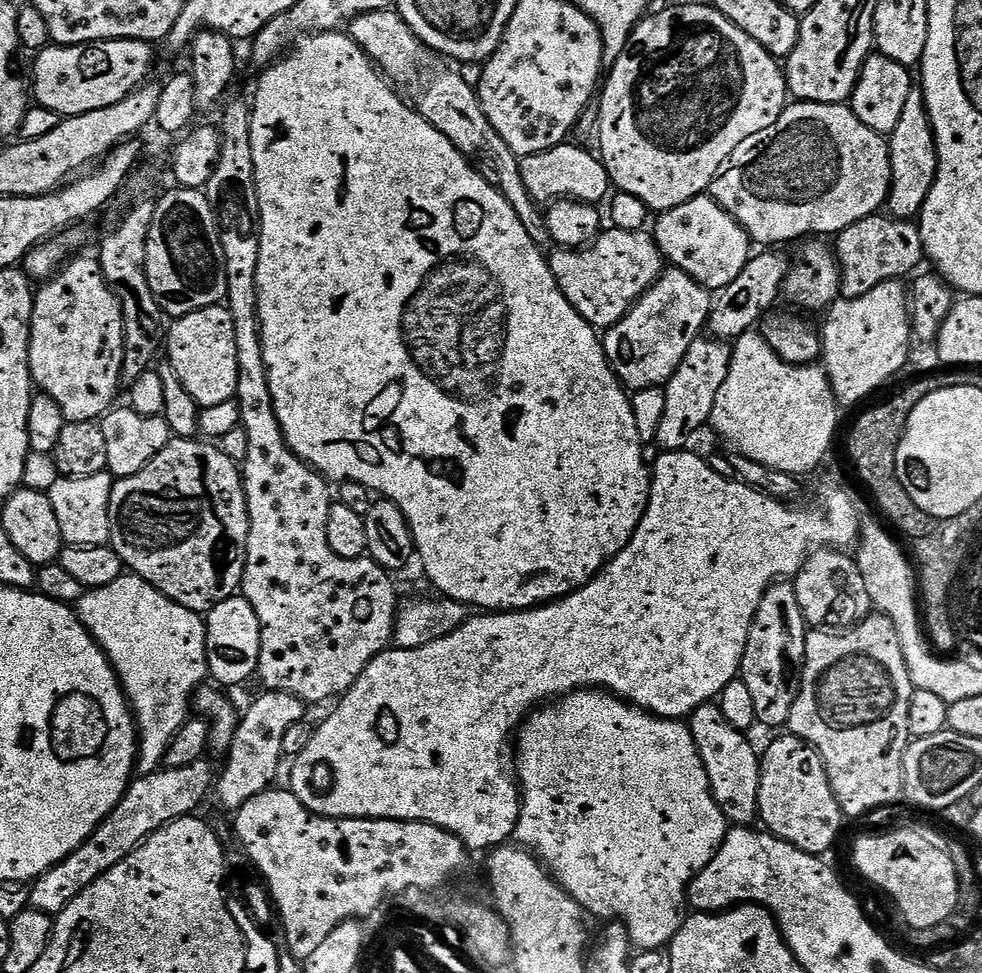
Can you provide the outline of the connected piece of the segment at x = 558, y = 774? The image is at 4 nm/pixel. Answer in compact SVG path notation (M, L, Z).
M581 690L579 692L571 692L569 696L557 699L555 702L549 703L547 706L541 706L535 709L535 711L525 719L524 723L520 725L518 729L518 737L519 736L520 741L517 742L516 748L514 744L514 772L518 777L518 788L522 793L522 799L520 801L520 817L516 823L516 831L514 833L515 843L537 857L540 863L548 869L552 879L555 880L561 888L564 888L571 894L574 898L574 902L578 902L583 906L585 913L592 915L593 912L594 915L601 916L603 919L602 921L604 922L611 920L620 921L620 923L628 928L633 943L638 945L641 949L663 949L665 945L671 941L674 935L674 923L672 924L672 920L677 919L676 921L679 921L681 919L680 911L682 911L683 908L686 908L686 889L688 883L691 882L693 876L695 876L697 872L700 872L706 866L710 866L714 854L718 854L718 850L724 841L724 836L730 827L728 820L724 817L722 810L718 806L718 802L712 796L712 791L710 790L710 778L706 774L704 763L698 754L698 746L694 742L694 734L688 729L687 723L685 723L684 720L667 720L661 716L653 716L651 712L642 708L637 708L635 704L629 704L628 701L620 699L619 696L612 695L611 692L605 692L603 690Z

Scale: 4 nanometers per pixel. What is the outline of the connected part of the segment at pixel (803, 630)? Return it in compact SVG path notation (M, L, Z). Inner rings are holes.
M788 582L770 585L754 614L750 638L746 642L738 673L739 679L746 682L746 687L754 698L757 725L765 724L768 728L780 729L787 725L790 710L794 710L794 702L800 693L800 672L804 668L809 631L798 606L795 587Z

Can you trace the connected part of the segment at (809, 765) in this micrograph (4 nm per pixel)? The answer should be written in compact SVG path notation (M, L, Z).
M780 734L776 741L769 746L768 749L763 749L761 758L760 758L760 785L758 786L758 820L767 831L771 832L772 835L782 838L786 842L790 842L794 846L798 846L798 850L803 852L809 852L811 856L823 857L824 852L828 852L836 844L836 839L840 836L840 820L842 821L842 813L840 811L840 804L836 801L836 795L834 790L830 786L828 781L828 775L826 774L826 766L822 762L822 758L816 750L810 747L805 740L799 740L797 736L791 734Z

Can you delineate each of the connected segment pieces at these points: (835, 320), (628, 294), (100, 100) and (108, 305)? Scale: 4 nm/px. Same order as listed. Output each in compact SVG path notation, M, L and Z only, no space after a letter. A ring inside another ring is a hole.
M901 279L899 280L887 280L881 286L876 286L874 290L870 290L870 293L860 296L858 299L846 300L843 298L837 299L836 303L827 311L826 322L822 325L822 339L823 339L823 353L822 353L822 366L828 373L828 380L832 383L832 389L836 394L836 399L841 405L847 406L847 404L856 404L859 400L867 398L871 392L876 392L884 383L887 382L891 376L896 376L904 368L904 363L908 360L908 351L911 350L912 344L914 345L914 333L911 324L911 301L910 292L907 285Z
M609 227L607 230L601 231L591 244L579 250L557 247L548 256L548 265L556 275L556 281L562 294L566 294L566 298L572 303L574 310L578 310L578 314L582 314L582 318L586 318L586 322L593 328L607 330L613 328L636 305L636 301L643 292L649 292L656 285L656 279L665 270L666 261L663 253L660 252L659 245L656 244L655 235L649 234L647 231L631 232Z
M102 40L86 45L62 44L39 49L36 72L34 68L35 103L46 110L54 110L62 118L114 106L151 77L148 75L152 72L152 48L146 40Z
M73 255L51 280L39 285L32 301L28 343L33 385L58 402L70 423L99 421L112 411L120 388L122 392L122 306L102 274L99 259L84 255Z

